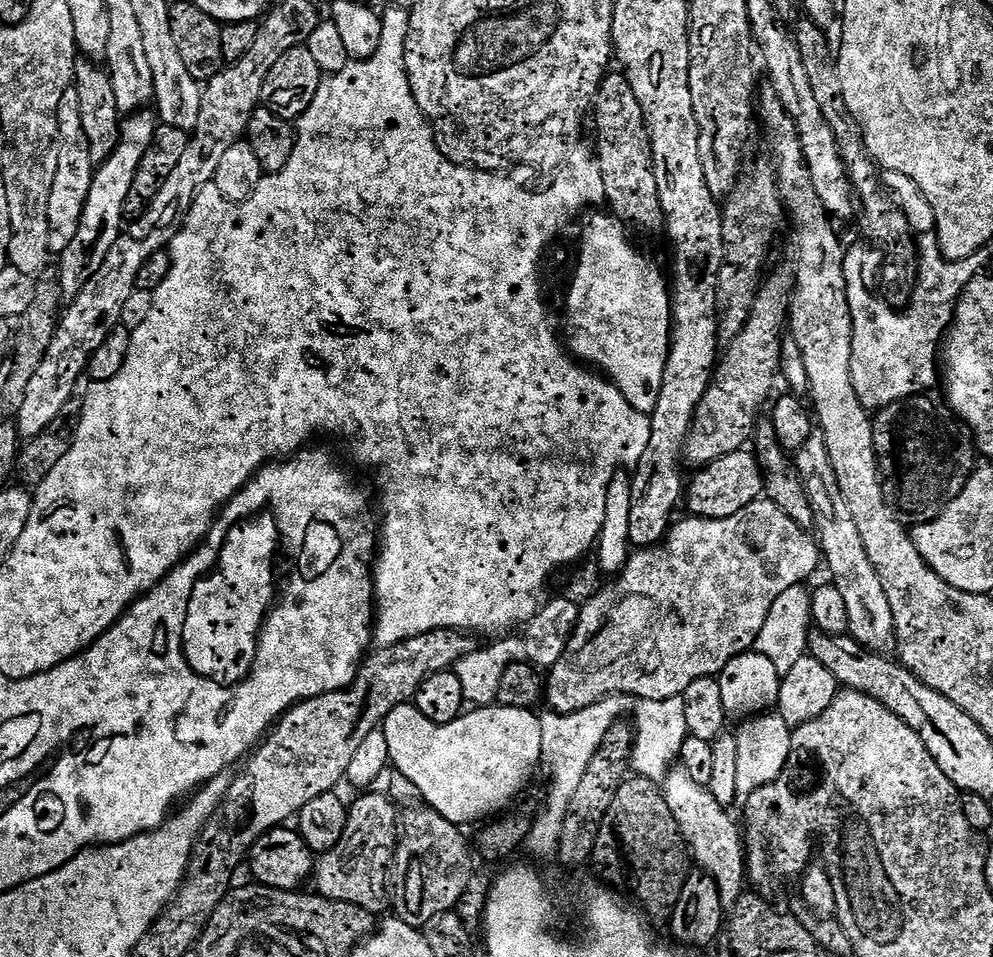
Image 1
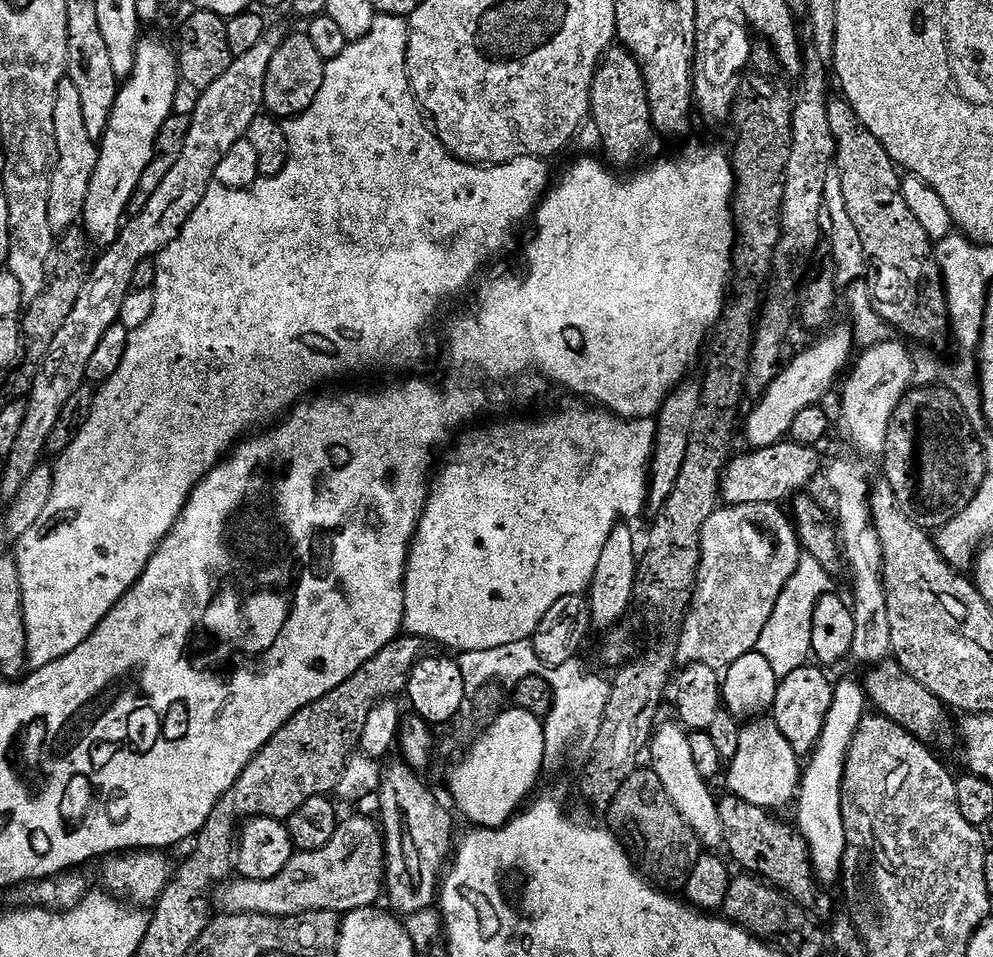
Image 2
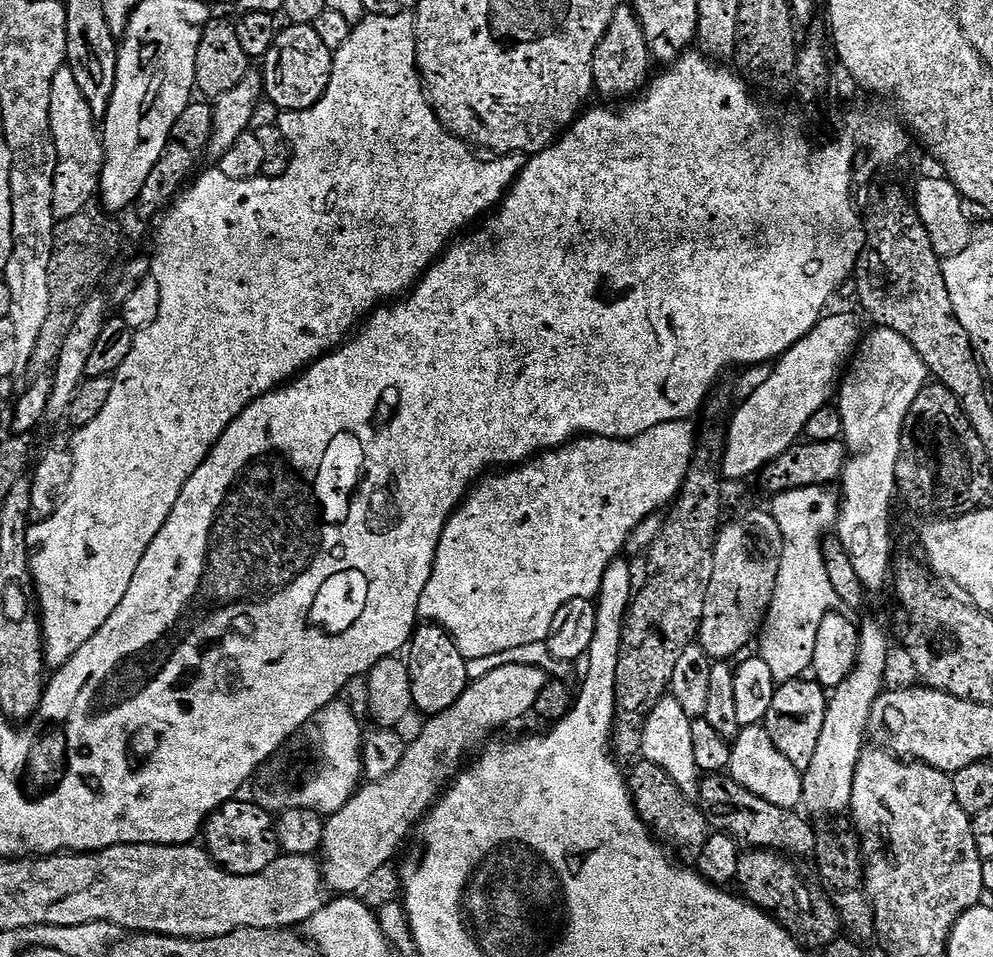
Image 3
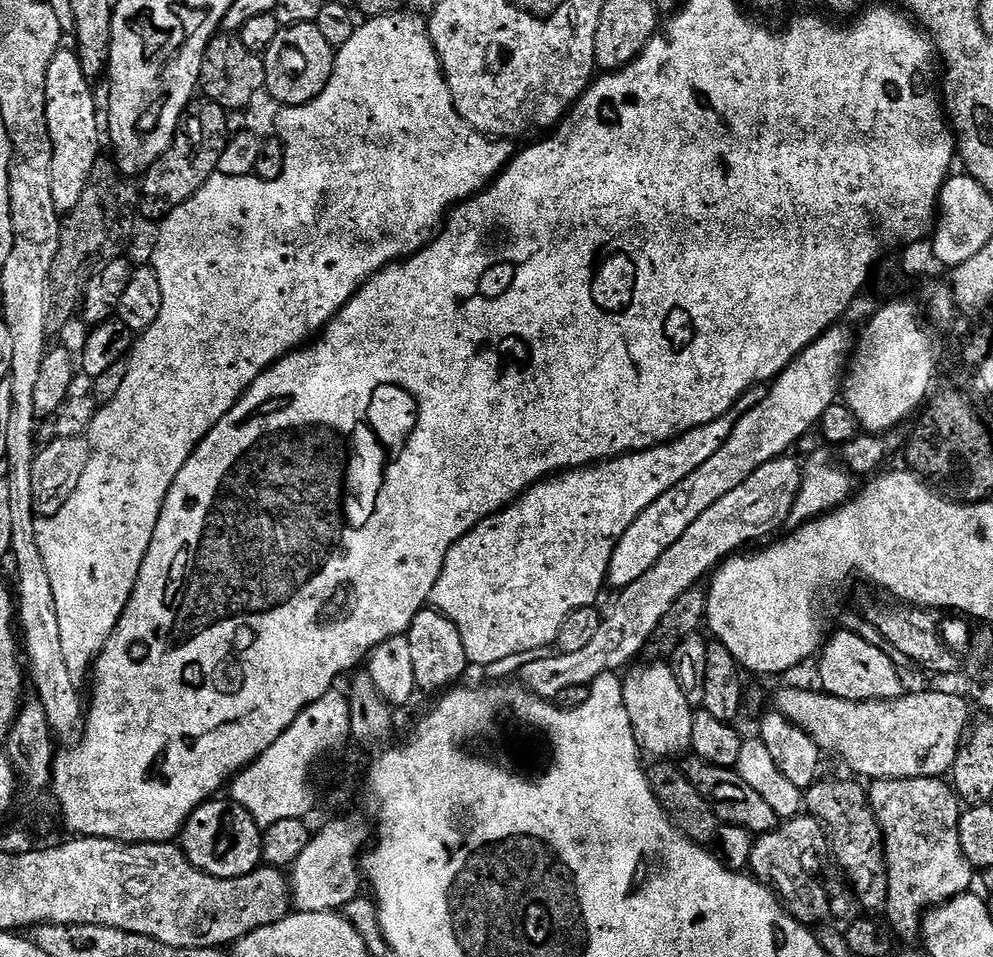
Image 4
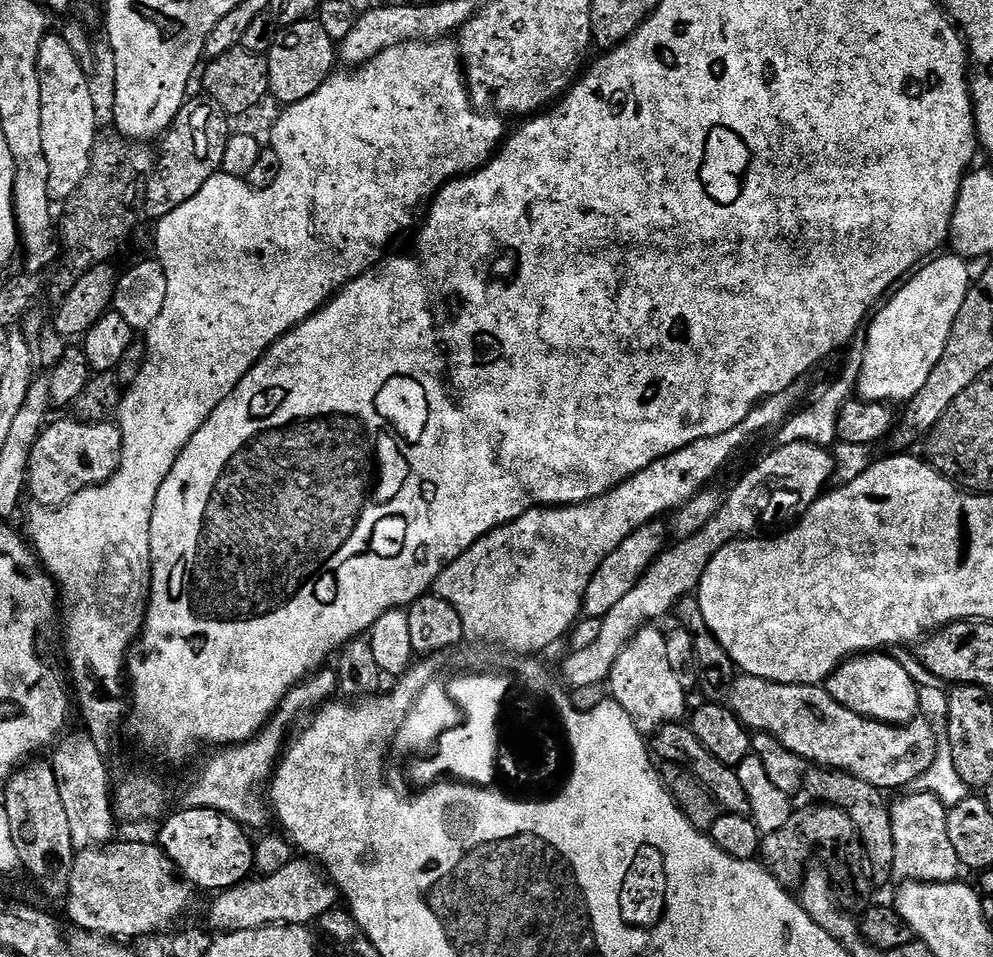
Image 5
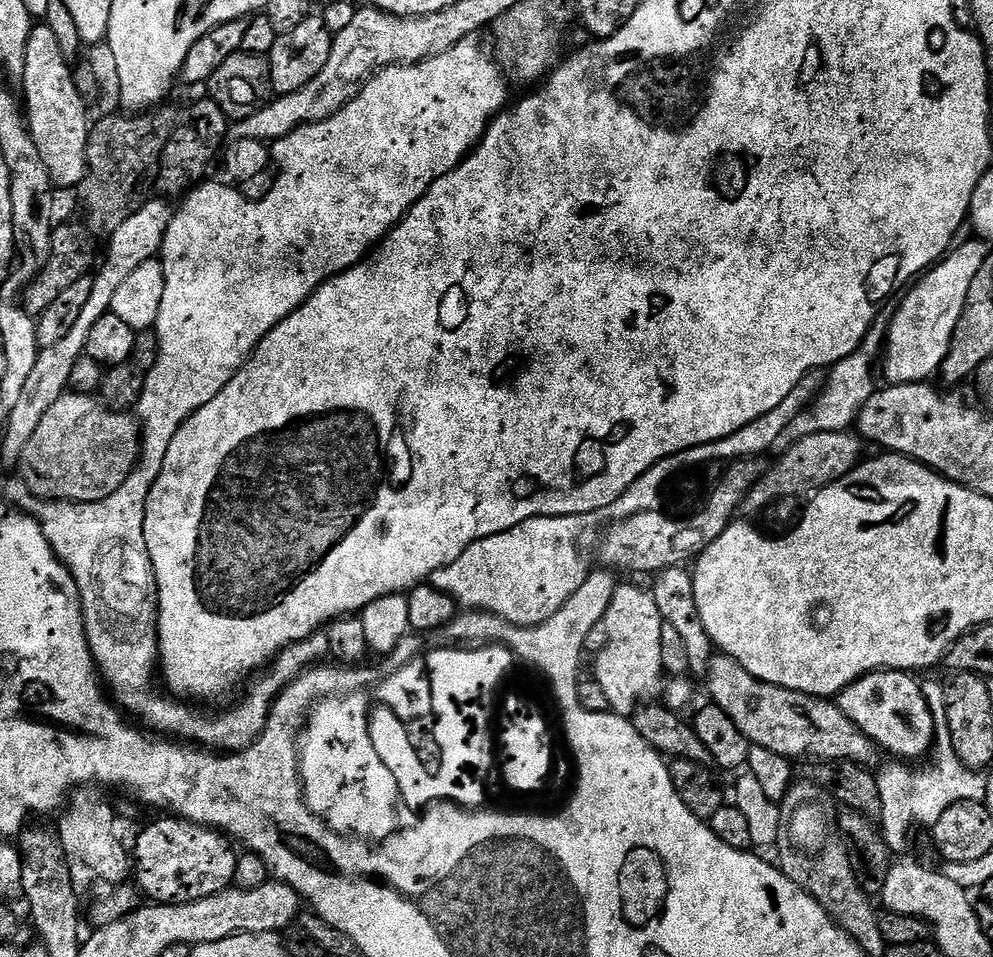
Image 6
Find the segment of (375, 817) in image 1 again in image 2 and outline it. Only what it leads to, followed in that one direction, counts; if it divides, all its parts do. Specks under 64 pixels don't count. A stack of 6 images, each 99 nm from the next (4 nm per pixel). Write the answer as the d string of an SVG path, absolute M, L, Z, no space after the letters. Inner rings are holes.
M352 816L349 820L341 819L336 825L336 833L334 838L330 838L330 842L326 842L326 846L322 846L322 850L314 850L313 852L297 851L290 858L290 862L286 862L286 870L282 870L282 874L278 874L269 880L246 880L243 878L233 879L231 882L225 883L224 888L220 892L220 904L225 913L239 914L241 912L249 912L251 916L300 916L304 912L335 912L337 914L347 914L358 910L359 908L370 908L377 903L376 899L381 899L382 893L386 888L386 840L382 835L382 828L375 819L367 820L364 816Z

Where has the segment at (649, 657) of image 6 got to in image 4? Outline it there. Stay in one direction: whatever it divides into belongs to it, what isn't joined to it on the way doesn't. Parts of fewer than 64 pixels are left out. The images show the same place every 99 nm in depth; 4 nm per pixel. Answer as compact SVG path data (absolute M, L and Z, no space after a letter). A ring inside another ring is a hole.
M667 663L652 664L649 668L640 668L637 672L629 671L623 677L624 701L626 702L626 710L630 714L630 722L634 730L634 738L636 746L641 753L648 752L652 758L676 758L679 752L687 753L692 747L692 739L690 738L690 730L692 729L692 713L693 705L688 704L687 698L683 696L682 690L679 689L678 682L672 673L671 667Z

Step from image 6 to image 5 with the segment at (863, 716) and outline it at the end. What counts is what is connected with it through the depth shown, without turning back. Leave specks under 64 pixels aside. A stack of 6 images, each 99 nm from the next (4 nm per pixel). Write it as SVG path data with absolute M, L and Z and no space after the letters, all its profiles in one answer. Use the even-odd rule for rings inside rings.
M856 654L844 661L826 681L826 691L854 714L883 724L903 726L917 719L919 687L892 654Z

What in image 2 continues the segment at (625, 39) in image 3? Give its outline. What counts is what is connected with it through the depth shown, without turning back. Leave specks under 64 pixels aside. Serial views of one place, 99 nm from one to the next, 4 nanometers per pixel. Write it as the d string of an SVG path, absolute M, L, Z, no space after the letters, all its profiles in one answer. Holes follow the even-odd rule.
M623 46L607 48L600 57L600 67L596 69L590 90L590 120L602 130L602 152L613 165L634 163L654 137L642 70Z

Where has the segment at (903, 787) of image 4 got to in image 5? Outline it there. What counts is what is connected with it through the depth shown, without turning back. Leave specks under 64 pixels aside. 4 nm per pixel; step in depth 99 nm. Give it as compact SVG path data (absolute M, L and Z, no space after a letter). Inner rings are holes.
M915 791L913 795L902 797L890 808L894 832L892 876L900 882L953 883L962 872L962 865L954 846L950 846L948 808L928 792Z

